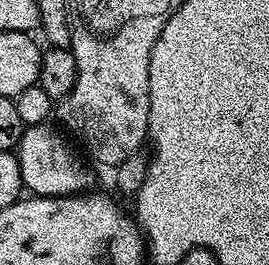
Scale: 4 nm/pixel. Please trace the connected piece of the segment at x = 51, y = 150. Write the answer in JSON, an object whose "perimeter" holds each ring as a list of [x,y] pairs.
{"perimeter":[[[44,122],[26,127],[18,141],[16,154],[22,174],[23,188],[34,197],[39,195],[51,197],[56,195],[81,195],[89,192],[93,188],[90,186],[94,183],[94,175],[90,172],[91,164],[81,154],[78,156],[66,144],[65,137],[60,132],[53,131],[50,126],[49,122]]]}

